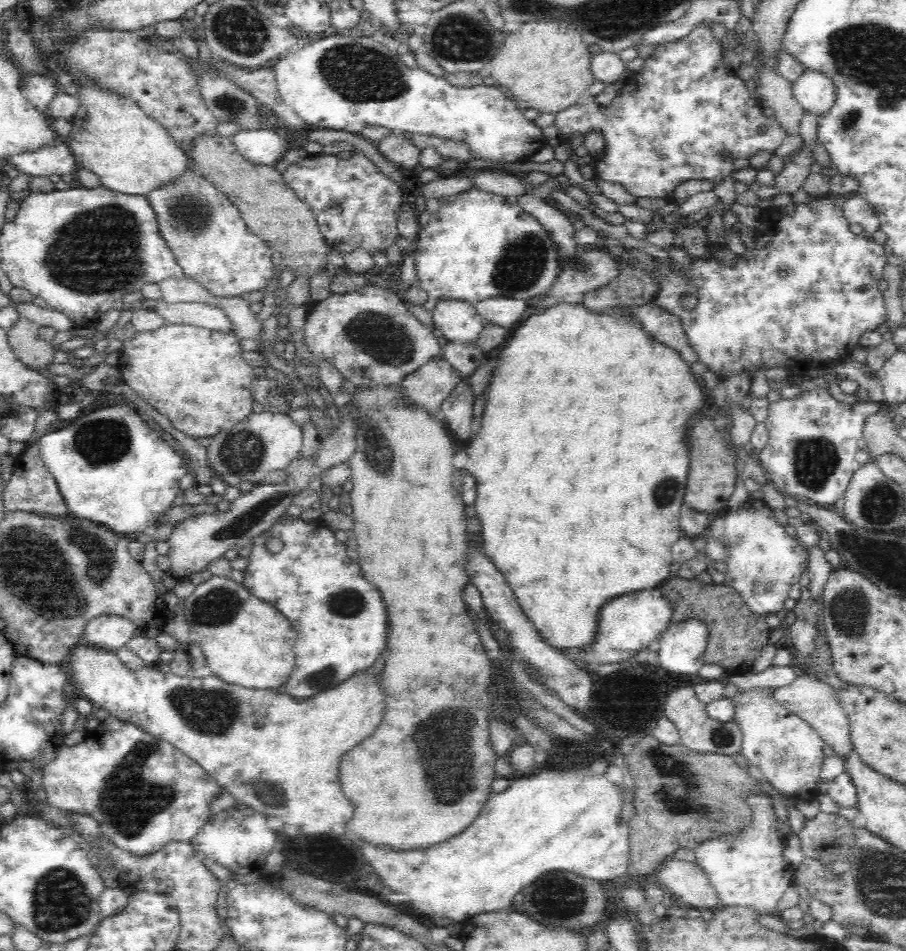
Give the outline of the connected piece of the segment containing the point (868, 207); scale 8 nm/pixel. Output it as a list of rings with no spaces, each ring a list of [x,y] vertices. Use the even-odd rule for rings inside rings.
[[[858,194],[846,196],[842,204],[842,213],[850,225],[862,226],[862,233],[865,237],[871,238],[872,234],[879,230],[880,220],[874,212],[874,207]]]

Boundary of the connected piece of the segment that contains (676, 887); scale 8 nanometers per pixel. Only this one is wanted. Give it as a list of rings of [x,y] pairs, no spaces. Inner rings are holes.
[[[670,857],[656,872],[656,879],[682,908],[718,909],[718,893],[696,863]]]

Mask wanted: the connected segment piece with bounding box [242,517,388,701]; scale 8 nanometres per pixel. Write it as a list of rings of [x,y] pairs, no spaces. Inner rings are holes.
[[[300,517],[284,519],[268,530],[270,536],[282,540],[283,548],[279,552],[272,553],[266,549],[263,535],[257,536],[244,552],[248,565],[243,570],[242,584],[259,600],[274,604],[274,608],[278,608],[278,612],[284,614],[296,630],[296,666],[281,691],[299,701],[338,686],[357,672],[368,670],[386,647],[388,611],[382,594],[362,576],[358,562],[350,559],[350,548],[342,540],[337,540],[334,533],[320,521],[312,522]]]

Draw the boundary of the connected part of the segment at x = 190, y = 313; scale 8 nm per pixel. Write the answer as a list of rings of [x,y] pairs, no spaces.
[[[162,299],[152,303],[152,308],[167,324],[193,325],[211,332],[226,332],[234,335],[232,322],[218,307],[199,302],[168,304]]]

